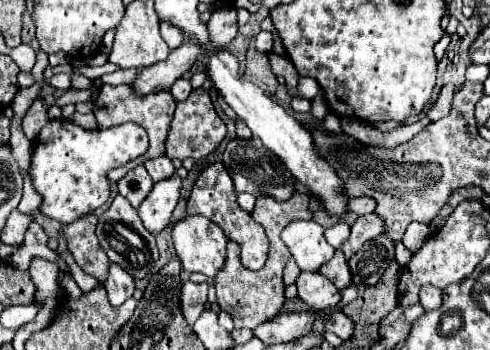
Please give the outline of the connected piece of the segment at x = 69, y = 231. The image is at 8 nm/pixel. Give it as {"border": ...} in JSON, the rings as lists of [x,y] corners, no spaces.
{"border":[[[86,214],[80,222],[72,222],[58,230],[60,236],[66,238],[68,250],[72,252],[76,264],[90,276],[96,276],[100,282],[108,272],[108,256],[100,250],[98,238],[94,234],[96,214]]]}

